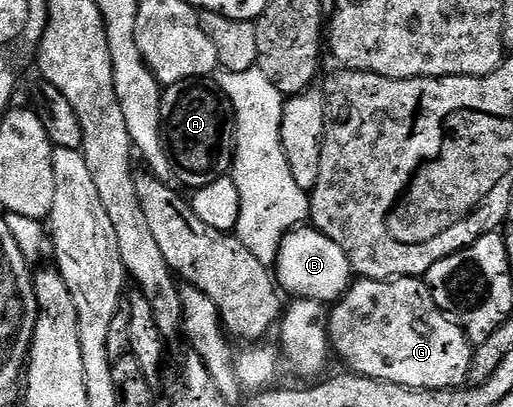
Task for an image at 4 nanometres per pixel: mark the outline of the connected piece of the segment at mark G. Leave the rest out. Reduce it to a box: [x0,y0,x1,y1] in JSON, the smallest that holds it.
[328,277,474,391]

